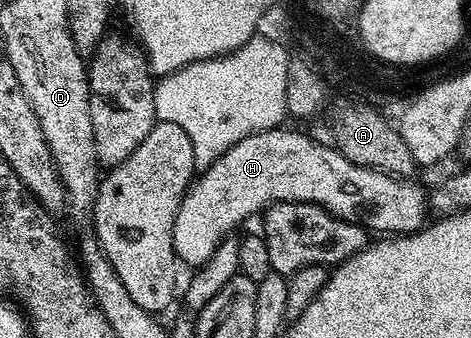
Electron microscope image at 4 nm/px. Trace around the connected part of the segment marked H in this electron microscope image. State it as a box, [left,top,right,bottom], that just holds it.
[174,129,427,269]

